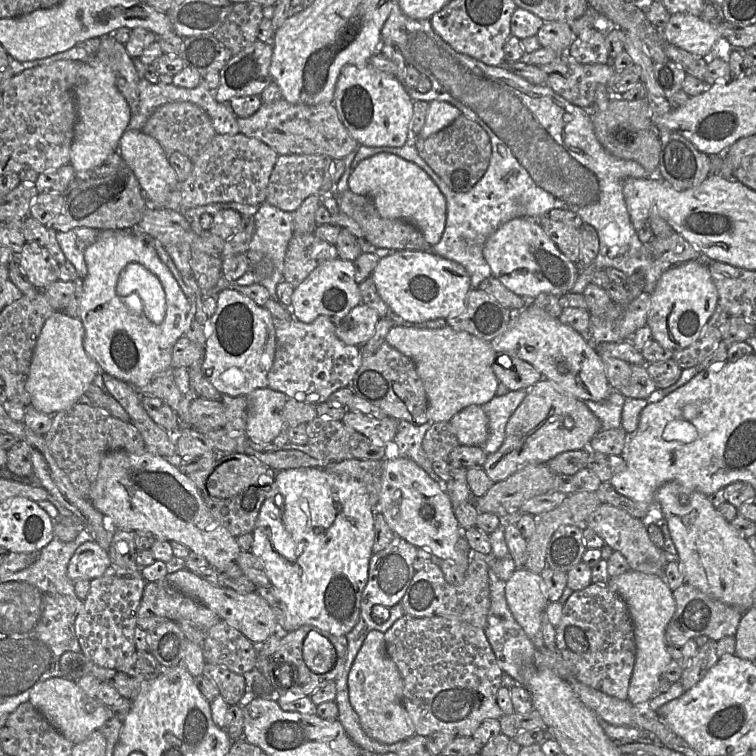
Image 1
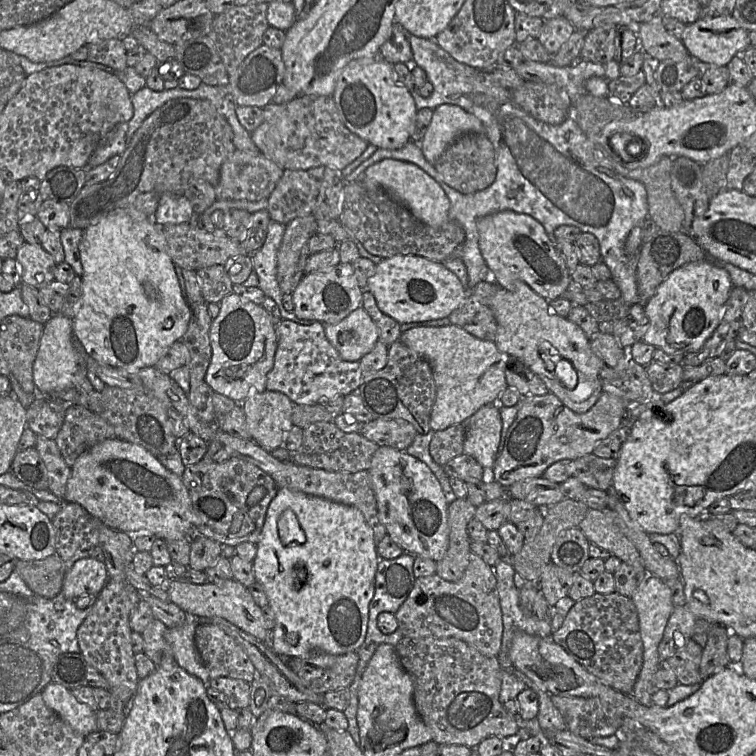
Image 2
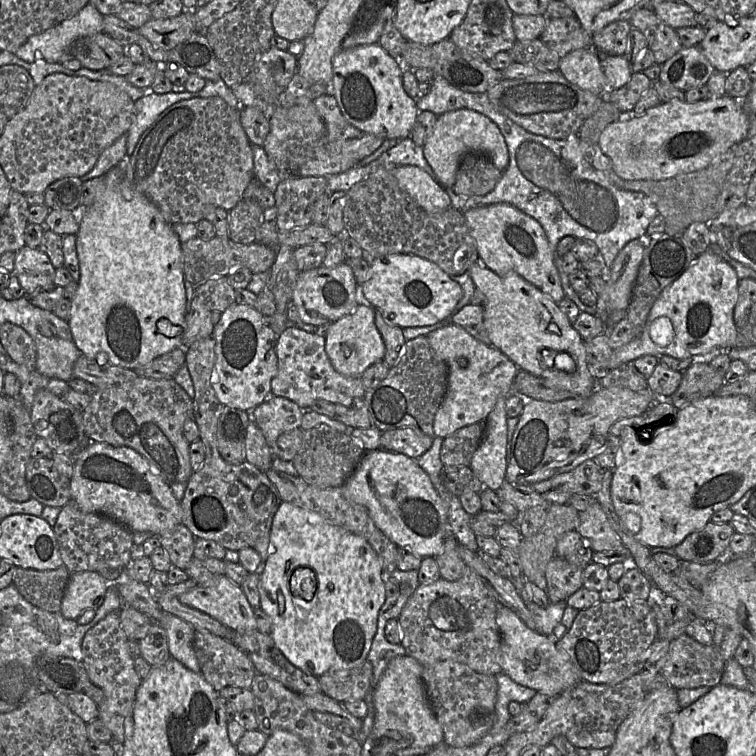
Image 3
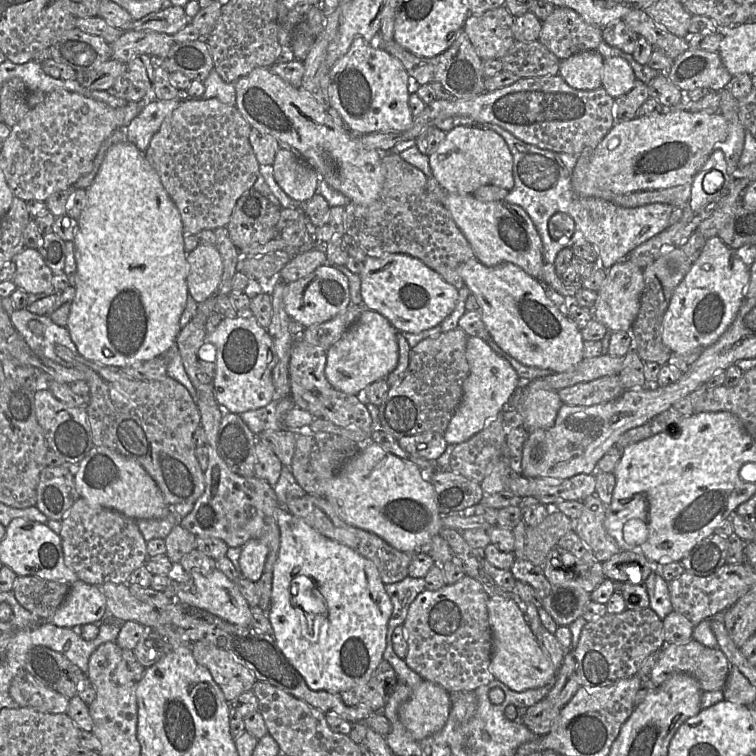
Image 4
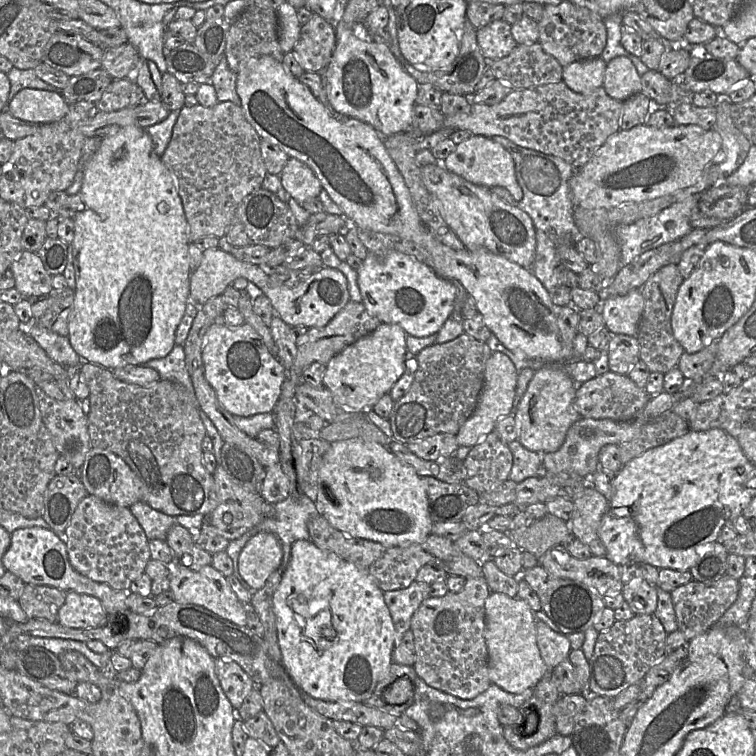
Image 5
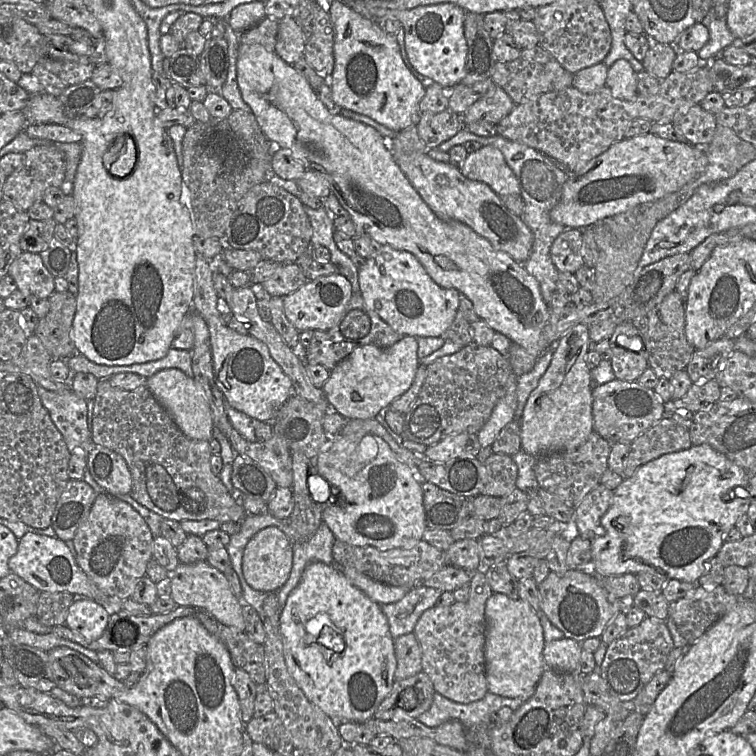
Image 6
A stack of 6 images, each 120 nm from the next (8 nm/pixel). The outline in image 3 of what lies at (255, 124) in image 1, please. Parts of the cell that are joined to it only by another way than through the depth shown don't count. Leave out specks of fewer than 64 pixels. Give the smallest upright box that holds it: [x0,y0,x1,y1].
[262,95,384,179]

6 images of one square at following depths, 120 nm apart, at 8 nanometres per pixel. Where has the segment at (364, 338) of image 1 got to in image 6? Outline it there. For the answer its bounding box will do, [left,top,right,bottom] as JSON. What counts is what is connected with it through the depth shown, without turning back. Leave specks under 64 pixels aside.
[322,336,420,420]

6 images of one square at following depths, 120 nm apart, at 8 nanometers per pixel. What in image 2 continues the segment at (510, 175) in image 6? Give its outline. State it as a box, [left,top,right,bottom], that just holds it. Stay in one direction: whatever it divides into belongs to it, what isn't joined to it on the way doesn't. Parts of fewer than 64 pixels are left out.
[419,104,484,165]

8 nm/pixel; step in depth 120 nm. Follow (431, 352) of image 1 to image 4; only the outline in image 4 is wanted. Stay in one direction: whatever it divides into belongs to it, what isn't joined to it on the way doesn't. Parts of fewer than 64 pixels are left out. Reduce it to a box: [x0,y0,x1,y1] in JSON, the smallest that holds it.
[443,336,520,445]

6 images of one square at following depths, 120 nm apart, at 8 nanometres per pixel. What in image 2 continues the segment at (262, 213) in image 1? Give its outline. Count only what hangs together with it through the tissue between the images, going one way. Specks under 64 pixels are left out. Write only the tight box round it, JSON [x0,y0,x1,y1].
[251,220,313,325]

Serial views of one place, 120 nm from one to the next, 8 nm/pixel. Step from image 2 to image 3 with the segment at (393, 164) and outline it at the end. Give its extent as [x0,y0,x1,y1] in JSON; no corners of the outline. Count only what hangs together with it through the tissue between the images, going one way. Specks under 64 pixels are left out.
[392,166,451,213]

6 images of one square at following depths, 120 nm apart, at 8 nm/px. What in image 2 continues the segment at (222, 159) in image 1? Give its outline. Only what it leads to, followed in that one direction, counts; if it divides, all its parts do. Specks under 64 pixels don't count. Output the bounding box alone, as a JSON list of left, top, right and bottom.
[215,149,283,202]

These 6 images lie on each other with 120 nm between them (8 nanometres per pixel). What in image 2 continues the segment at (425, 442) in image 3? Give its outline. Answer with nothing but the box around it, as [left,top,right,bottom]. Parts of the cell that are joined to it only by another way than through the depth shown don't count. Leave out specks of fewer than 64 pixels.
[360,419,419,451]

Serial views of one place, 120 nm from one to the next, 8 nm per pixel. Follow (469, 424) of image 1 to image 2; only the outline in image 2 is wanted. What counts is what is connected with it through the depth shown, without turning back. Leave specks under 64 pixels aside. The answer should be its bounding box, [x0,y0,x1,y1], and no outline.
[462,403,502,469]

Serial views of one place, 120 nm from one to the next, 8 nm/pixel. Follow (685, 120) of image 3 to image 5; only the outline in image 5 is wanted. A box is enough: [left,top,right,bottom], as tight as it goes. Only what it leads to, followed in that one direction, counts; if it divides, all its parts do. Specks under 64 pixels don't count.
[569,124,722,211]

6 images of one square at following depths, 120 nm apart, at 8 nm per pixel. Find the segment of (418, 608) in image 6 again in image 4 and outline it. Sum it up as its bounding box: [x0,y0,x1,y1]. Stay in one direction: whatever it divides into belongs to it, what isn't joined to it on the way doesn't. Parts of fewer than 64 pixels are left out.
[385,577,426,645]

